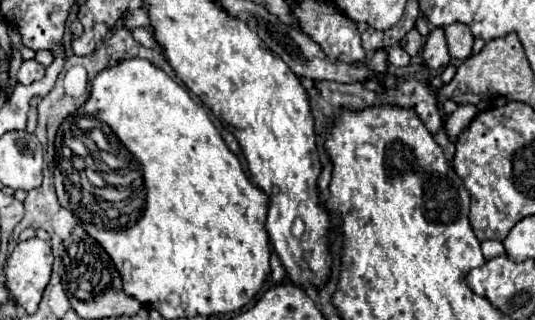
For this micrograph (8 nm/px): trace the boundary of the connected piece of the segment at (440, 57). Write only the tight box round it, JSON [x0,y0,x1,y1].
[422,27,450,69]

